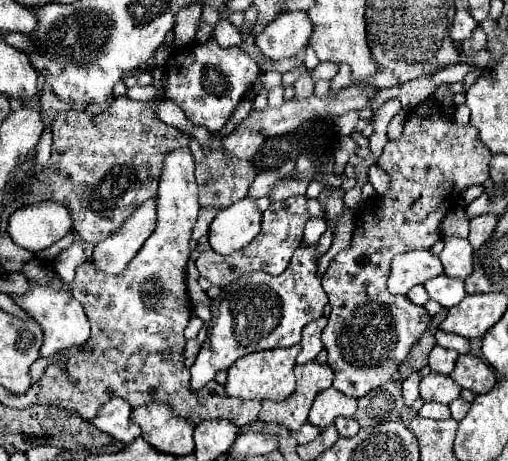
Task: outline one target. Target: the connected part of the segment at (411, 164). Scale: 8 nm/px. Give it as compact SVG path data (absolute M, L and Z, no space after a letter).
M423 101L415 109L411 109L409 119L405 123L403 135L397 141L387 141L383 155L379 159L379 167L385 169L391 177L389 193L385 197L373 197L359 207L359 215L355 217L355 233L351 245L335 255L329 269L323 275L323 289L331 303L329 323L323 329L323 345L329 353L327 365L335 371L333 387L349 397L361 399L371 389L387 383L397 367L405 361L413 343L423 335L429 323L429 315L425 307L413 305L407 297L395 297L387 291L387 275L391 267L391 259L399 253L407 253L413 249L429 249L435 241L441 239L439 223L447 215L451 203L459 193L463 193L471 185L481 185L489 179L489 159L491 151L479 141L479 133L473 125L459 125L455 121L447 121L439 105L433 101Z

